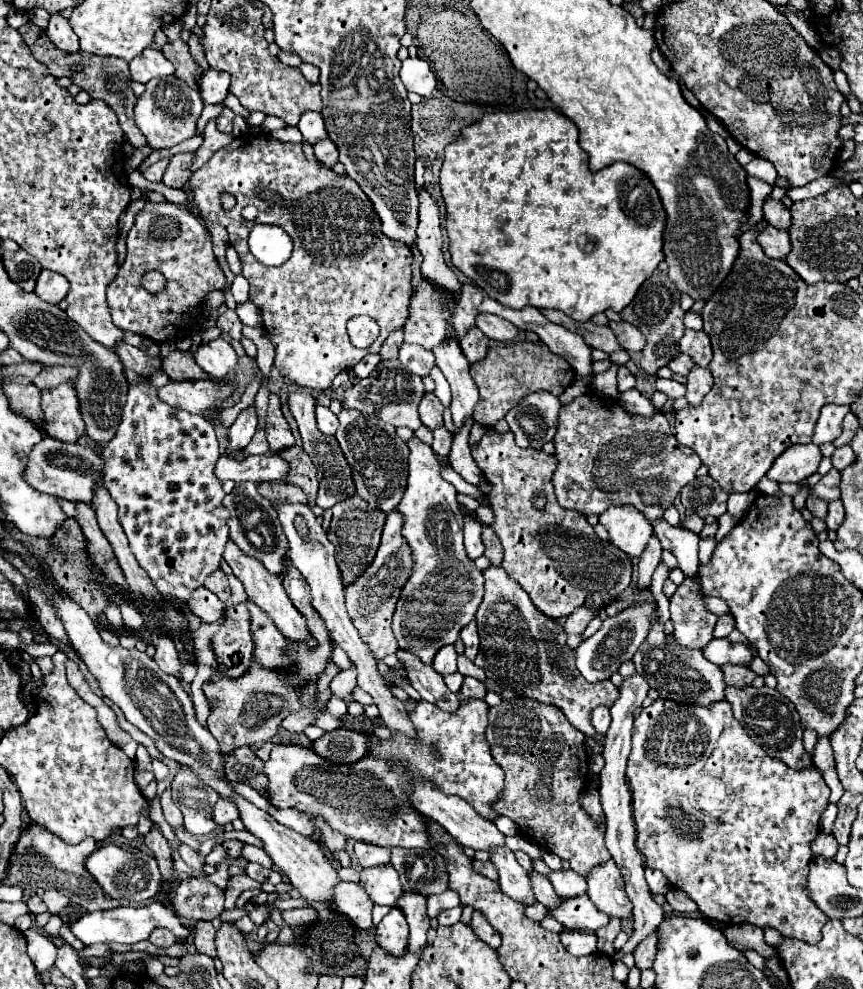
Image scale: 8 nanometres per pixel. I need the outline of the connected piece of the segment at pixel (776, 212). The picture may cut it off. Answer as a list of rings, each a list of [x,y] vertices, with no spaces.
[[[766,197],[766,199],[764,199],[762,213],[764,213],[764,219],[766,219],[770,225],[780,227],[780,229],[788,229],[788,223],[790,223],[790,211],[784,207],[782,201],[772,199],[772,197]]]

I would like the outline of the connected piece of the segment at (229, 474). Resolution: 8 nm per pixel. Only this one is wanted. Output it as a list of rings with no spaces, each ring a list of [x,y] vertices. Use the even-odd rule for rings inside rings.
[[[264,453],[264,455],[252,455],[246,461],[228,459],[226,455],[220,455],[216,461],[216,477],[220,481],[232,479],[234,483],[242,481],[282,481],[286,479],[290,471],[290,465],[280,459],[278,453]]]

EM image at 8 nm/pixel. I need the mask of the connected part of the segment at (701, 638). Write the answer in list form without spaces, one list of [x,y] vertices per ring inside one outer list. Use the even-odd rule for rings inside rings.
[[[686,577],[678,585],[670,599],[670,615],[674,621],[674,639],[680,645],[700,649],[712,639],[718,617],[706,609],[700,581],[696,577]]]

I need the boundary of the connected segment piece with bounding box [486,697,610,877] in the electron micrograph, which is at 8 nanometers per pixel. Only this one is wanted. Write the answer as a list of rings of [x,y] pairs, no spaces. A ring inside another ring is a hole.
[[[528,697],[502,701],[500,705],[488,709],[486,739],[490,743],[496,763],[504,769],[504,775],[506,775],[504,791],[494,803],[498,815],[510,817],[518,825],[518,831],[522,837],[538,843],[542,849],[556,853],[560,859],[570,861],[570,867],[584,877],[588,877],[588,873],[594,867],[606,863],[610,855],[608,855],[608,849],[604,847],[604,825],[598,825],[580,807],[580,801],[578,801],[586,781],[586,773],[588,773],[588,755],[584,747],[586,737],[580,735],[580,731],[576,731],[568,723],[564,713],[554,705],[544,705]]]

